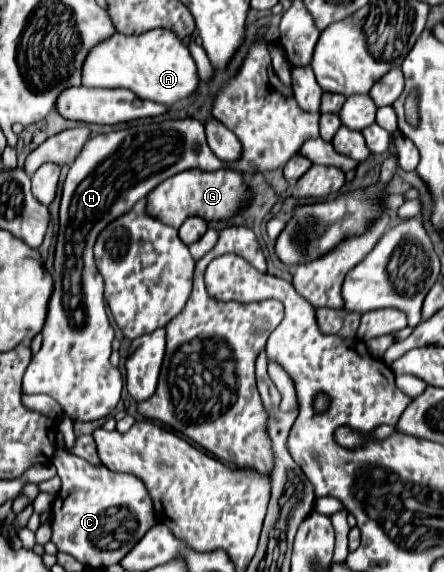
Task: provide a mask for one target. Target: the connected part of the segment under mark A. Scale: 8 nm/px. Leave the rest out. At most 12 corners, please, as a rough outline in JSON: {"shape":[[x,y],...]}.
{"shape":[[170,30],[114,34],[82,68],[88,88],[172,106],[198,90]]}

